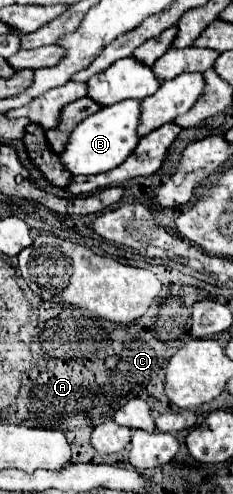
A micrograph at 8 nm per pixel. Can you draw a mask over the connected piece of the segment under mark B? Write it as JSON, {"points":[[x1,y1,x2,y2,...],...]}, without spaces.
{"points":[[125,99,111,107,103,107,89,119,81,121,71,133,65,151,61,153,67,171,71,171,73,175,95,175,119,167,139,145,141,139,137,135,137,127,141,121,139,117,141,117,141,101]]}

